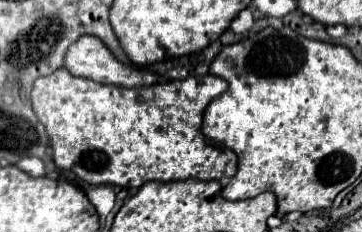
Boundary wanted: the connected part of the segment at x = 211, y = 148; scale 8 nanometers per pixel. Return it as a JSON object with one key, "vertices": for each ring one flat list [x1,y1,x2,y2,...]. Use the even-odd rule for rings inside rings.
{"vertices":[[65,68,35,80,31,90,33,112,45,126,51,142,53,160,59,170,73,172,93,186,123,186,141,188,145,182,175,182,175,180,227,180,235,174,237,156,229,148,219,148,207,142,201,134,201,118,207,104,227,90,227,82,213,74,189,76,185,80,157,82,143,88,103,86,99,82,71,76]]}

